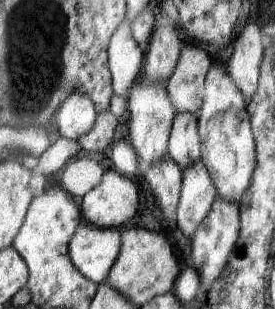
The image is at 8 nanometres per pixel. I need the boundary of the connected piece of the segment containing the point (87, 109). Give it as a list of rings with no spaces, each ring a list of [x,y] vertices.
[[[72,92],[62,106],[56,110],[52,124],[56,126],[59,138],[79,140],[82,134],[94,128],[98,112],[93,101],[80,92]]]

